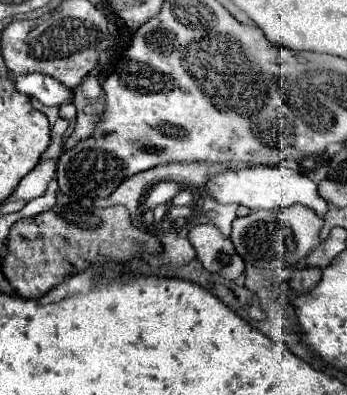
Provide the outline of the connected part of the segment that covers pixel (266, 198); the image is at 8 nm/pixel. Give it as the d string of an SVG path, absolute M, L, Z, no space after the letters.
M282 165L222 171L218 175L212 175L206 181L206 191L218 203L236 203L250 209L282 209L292 203L302 203L320 215L328 211L328 203L318 195L316 183L308 179L306 175L302 175L300 171L294 171Z

